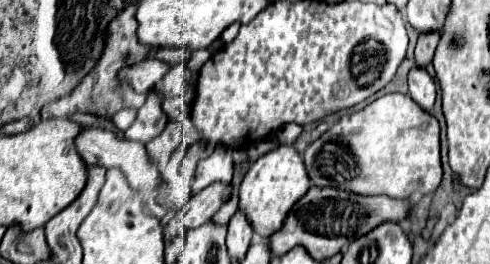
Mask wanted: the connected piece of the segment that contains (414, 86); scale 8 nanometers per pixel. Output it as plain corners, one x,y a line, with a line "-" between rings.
419,65
411,67
411,71
409,71
409,95
425,111
431,111
431,107
435,103
435,81
427,73
425,67
419,67

